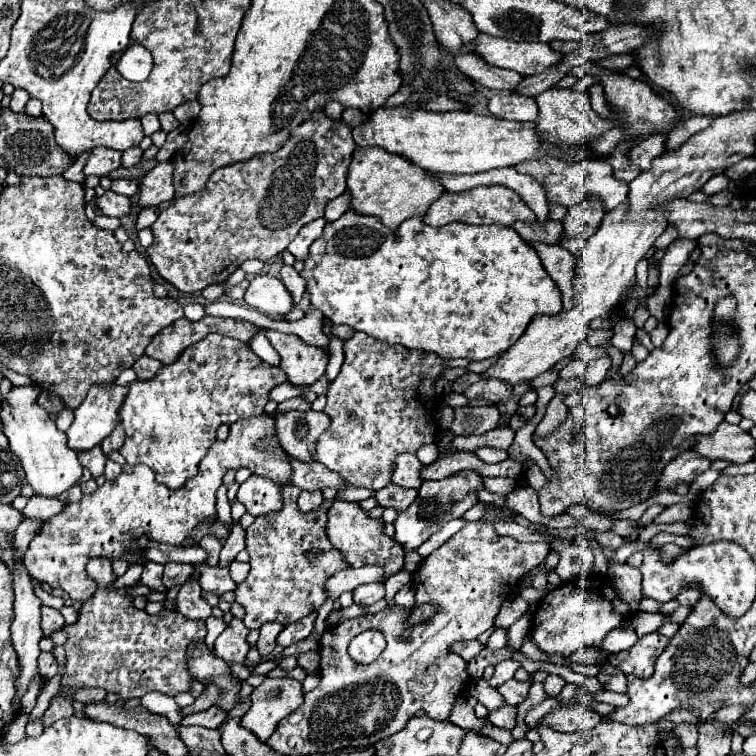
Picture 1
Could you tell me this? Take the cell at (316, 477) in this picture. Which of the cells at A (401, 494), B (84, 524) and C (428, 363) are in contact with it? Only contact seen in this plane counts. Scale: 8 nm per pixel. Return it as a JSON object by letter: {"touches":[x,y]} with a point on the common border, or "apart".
{"A":"apart","B":{"touches":[290,470]},"C":{"touches":[333,471]}}

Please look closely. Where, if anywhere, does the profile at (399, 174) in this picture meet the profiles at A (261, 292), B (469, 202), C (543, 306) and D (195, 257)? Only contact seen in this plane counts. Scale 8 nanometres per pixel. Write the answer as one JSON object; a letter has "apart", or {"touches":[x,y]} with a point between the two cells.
{"A":"apart","B":{"touches":[432,203]},"C":{"touches":[382,221]},"D":{"touches":[349,166]}}

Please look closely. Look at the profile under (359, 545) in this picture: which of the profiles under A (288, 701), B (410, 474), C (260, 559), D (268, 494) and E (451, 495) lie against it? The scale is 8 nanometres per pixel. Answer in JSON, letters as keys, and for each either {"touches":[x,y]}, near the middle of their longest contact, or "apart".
{"A":"apart","B":"apart","C":{"touches":[329,538]},"D":"apart","E":{"touches":[399,544]}}

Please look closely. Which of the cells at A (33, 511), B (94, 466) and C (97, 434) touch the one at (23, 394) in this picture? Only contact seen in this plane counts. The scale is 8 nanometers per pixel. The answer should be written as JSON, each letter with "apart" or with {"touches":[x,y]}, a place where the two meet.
{"A":{"touches":[46,497]},"B":{"touches":[79,460]},"C":{"touches":[68,443]}}

